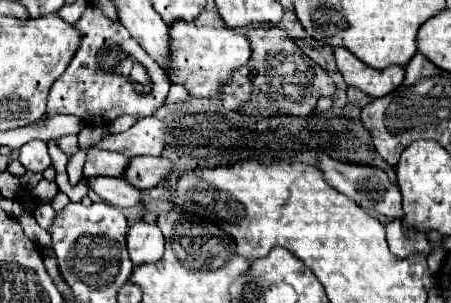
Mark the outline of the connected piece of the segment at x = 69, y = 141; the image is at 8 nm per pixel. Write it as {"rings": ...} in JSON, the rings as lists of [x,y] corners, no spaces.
{"rings":[[[62,136],[62,138],[58,138],[58,146],[62,148],[62,152],[66,154],[66,156],[72,156],[76,150],[78,150],[78,136]]]}

